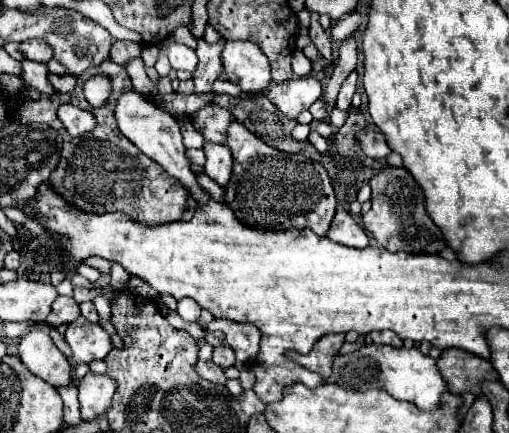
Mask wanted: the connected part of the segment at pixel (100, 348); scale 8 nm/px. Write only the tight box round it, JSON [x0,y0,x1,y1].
[66,316,112,364]

